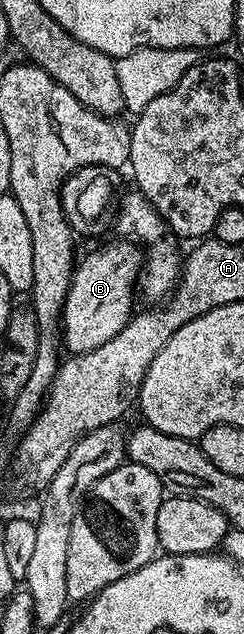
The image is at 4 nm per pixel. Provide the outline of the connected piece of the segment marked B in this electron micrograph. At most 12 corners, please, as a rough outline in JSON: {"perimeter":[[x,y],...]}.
{"perimeter":[[136,241],[76,263],[61,313],[70,355],[107,344],[135,313]]}

